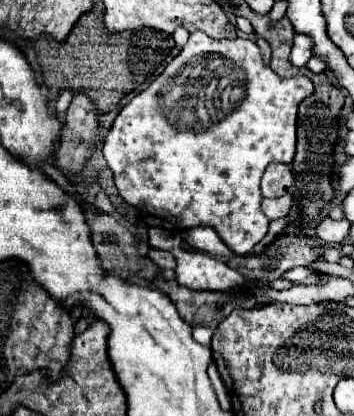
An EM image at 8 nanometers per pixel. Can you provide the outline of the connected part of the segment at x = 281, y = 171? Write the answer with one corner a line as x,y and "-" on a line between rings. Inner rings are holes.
270,164
262,176
260,190
266,198
278,198
292,188
292,168
288,164

